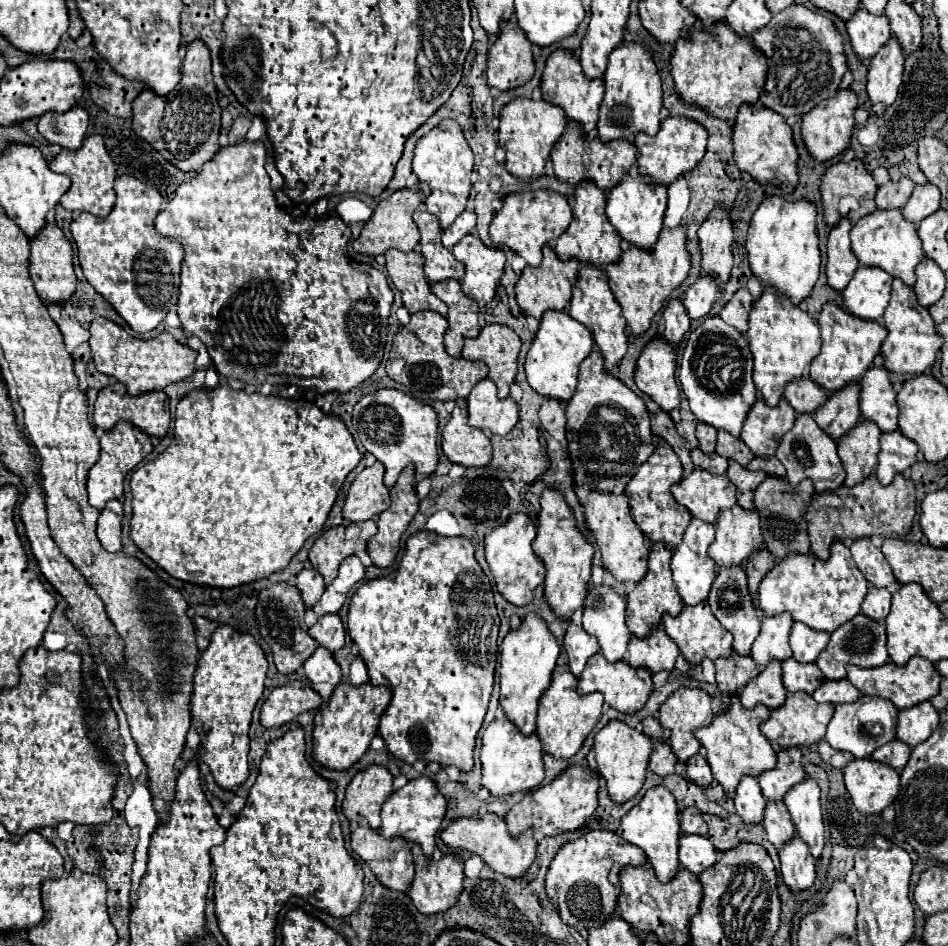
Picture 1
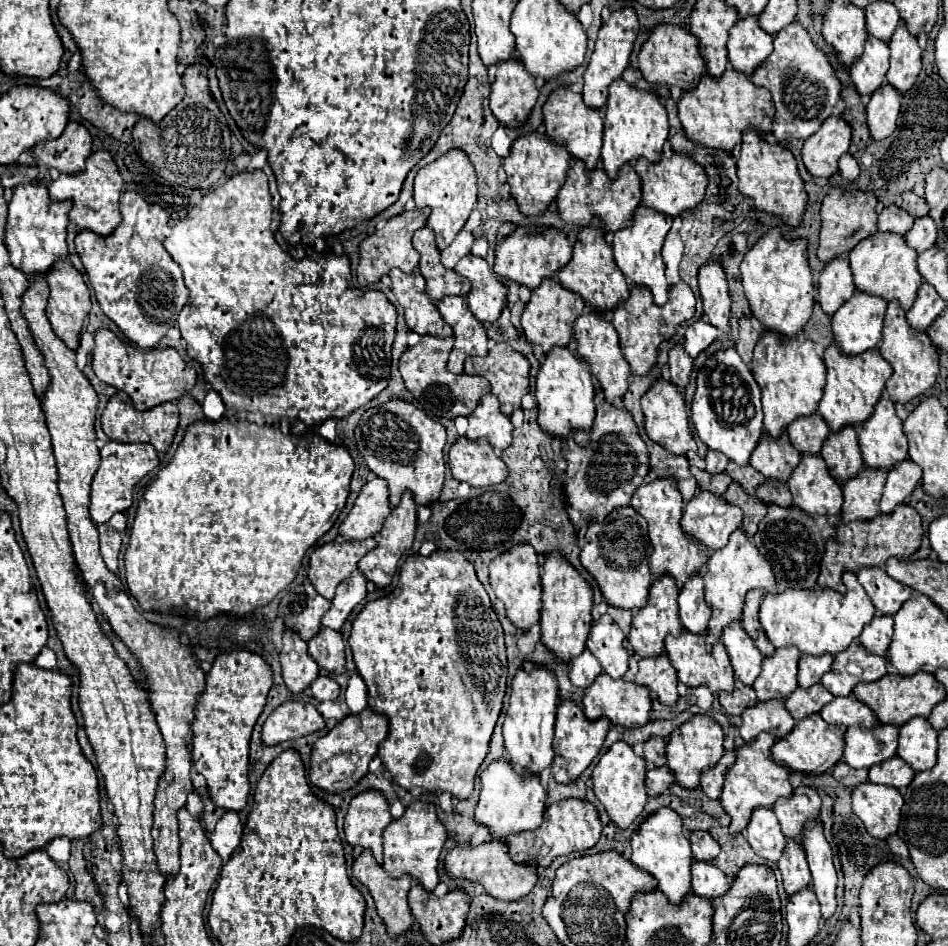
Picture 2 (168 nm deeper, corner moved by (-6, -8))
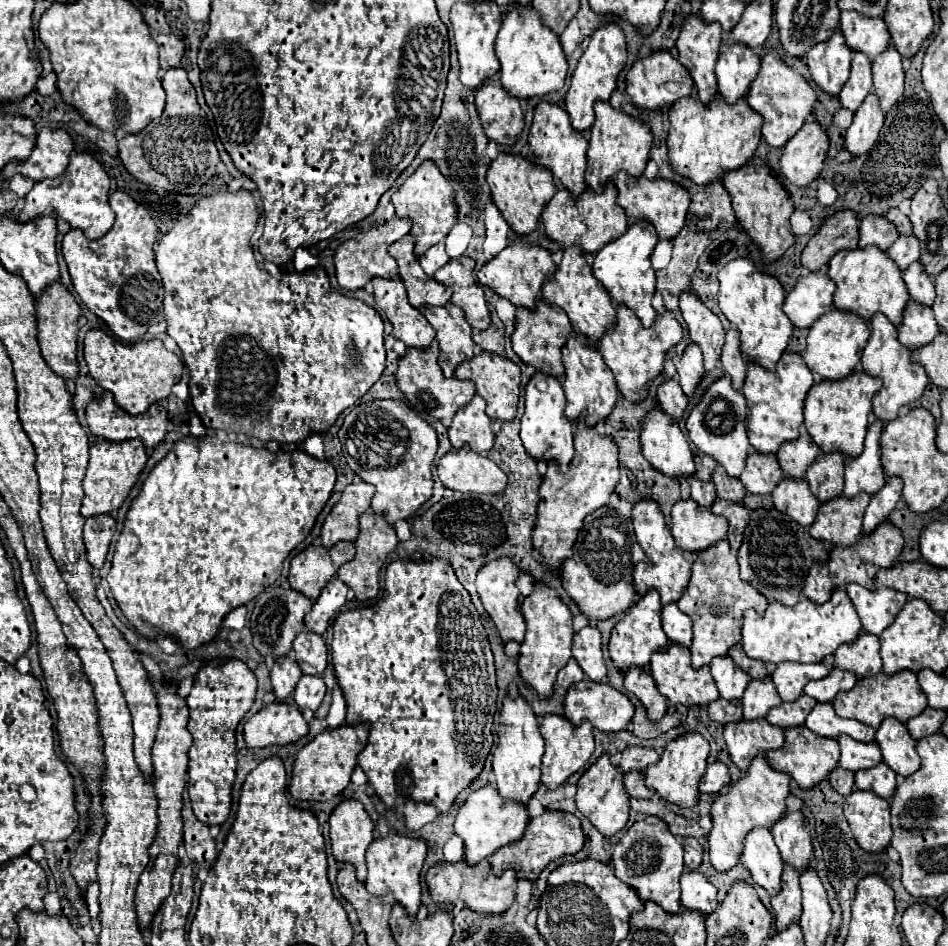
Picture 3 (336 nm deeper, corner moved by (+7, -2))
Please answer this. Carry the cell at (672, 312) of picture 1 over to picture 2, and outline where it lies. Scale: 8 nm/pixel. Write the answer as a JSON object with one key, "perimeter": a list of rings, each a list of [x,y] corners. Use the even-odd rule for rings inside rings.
{"perimeter":[[[682,344],[674,346],[670,350],[670,360],[668,360],[668,366],[670,366],[670,378],[672,382],[676,384],[676,388],[680,392],[686,390],[688,382],[690,382],[690,374],[692,374],[692,360],[690,356],[686,356]]]}

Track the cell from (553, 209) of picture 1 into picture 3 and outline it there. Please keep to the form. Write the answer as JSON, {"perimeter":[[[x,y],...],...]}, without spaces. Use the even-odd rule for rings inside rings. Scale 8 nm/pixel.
{"perimeter":[[[511,242],[505,246],[497,256],[493,256],[489,262],[483,264],[483,268],[477,274],[477,280],[483,286],[491,286],[499,296],[511,300],[515,306],[525,306],[533,308],[535,302],[541,296],[541,286],[547,276],[555,272],[555,262],[551,258],[551,252],[539,244],[529,244],[529,242]]]}

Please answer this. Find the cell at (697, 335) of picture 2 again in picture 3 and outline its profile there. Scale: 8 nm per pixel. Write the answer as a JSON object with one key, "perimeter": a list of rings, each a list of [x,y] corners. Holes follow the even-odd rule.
{"perimeter":[[[689,342],[683,350],[683,354],[679,354],[679,360],[677,360],[675,366],[677,366],[677,376],[679,376],[679,384],[681,384],[683,392],[687,396],[691,396],[699,378],[705,374],[703,356],[701,356],[699,346]]]}

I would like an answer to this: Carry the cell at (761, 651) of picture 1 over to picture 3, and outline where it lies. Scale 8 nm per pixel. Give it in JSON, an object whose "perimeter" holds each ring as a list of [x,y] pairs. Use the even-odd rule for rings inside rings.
{"perimeter":[[[771,674],[763,678],[755,678],[747,684],[745,694],[743,694],[743,718],[745,720],[755,720],[755,718],[765,718],[769,708],[781,704],[781,698],[773,686]]]}

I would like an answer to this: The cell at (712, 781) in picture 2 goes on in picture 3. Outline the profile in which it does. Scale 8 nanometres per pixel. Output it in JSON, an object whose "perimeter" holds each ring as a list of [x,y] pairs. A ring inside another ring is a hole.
{"perimeter":[[[713,762],[707,766],[705,770],[705,776],[701,778],[699,782],[699,790],[705,792],[705,794],[717,794],[721,792],[727,784],[731,782],[729,778],[729,770],[723,762]]]}

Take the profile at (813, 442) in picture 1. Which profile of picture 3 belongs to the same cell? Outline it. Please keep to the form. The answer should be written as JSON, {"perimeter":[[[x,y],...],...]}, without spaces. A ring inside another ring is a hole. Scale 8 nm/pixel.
{"perimeter":[[[783,478],[773,490],[773,502],[777,510],[793,516],[793,520],[803,526],[813,524],[815,514],[821,506],[817,496],[813,496],[809,484],[797,478]]]}

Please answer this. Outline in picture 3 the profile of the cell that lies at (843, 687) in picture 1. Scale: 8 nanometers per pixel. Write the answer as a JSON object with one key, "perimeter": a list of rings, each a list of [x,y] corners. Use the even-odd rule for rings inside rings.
{"perimeter":[[[819,702],[807,716],[805,726],[811,728],[811,732],[817,732],[819,736],[837,738],[841,734],[847,734],[859,742],[871,742],[875,740],[875,730],[871,726],[865,728],[865,724],[857,720],[845,720],[837,716],[831,702]]]}

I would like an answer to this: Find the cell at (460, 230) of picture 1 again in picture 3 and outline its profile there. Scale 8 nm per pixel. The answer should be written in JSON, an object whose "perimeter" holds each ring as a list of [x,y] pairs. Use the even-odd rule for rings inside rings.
{"perimeter":[[[439,242],[439,244],[431,246],[423,256],[419,256],[419,262],[429,276],[433,276],[437,272],[437,268],[441,268],[447,260],[449,260],[449,256],[445,252],[445,242]]]}

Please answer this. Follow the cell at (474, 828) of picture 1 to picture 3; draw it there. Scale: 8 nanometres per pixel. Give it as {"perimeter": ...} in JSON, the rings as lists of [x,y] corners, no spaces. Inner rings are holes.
{"perimeter":[[[459,860],[459,862],[437,862],[433,864],[427,874],[427,886],[429,892],[433,896],[435,902],[465,902],[465,906],[469,906],[471,910],[483,912],[483,914],[501,914],[505,912],[513,898],[515,898],[515,884],[517,884],[517,872],[513,872],[511,868],[505,870],[501,876],[493,874],[489,860],[481,860],[475,866],[465,864],[467,860]]]}

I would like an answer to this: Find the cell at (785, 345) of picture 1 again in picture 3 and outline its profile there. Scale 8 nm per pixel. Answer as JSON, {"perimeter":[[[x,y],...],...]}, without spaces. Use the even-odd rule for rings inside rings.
{"perimeter":[[[783,352],[779,362],[775,364],[775,370],[767,370],[755,362],[747,364],[747,378],[743,386],[749,408],[747,432],[749,442],[757,452],[777,452],[781,442],[795,440],[799,436],[799,428],[803,424],[803,400],[813,382],[815,380],[811,370],[807,368],[801,354],[795,352]]]}

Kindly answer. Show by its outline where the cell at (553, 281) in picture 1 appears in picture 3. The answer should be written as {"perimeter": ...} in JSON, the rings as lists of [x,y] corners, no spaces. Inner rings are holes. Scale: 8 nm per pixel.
{"perimeter":[[[539,300],[535,308],[523,308],[517,306],[517,318],[515,318],[515,332],[511,336],[511,346],[513,352],[525,362],[535,366],[539,372],[551,374],[551,376],[561,376],[563,374],[563,364],[561,364],[561,346],[565,344],[567,336],[573,332],[569,318],[561,308],[555,304],[549,304],[545,300]]]}

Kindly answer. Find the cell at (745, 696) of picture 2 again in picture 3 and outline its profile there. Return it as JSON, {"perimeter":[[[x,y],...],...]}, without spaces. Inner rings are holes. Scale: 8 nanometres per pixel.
{"perimeter":[[[717,698],[717,700],[707,704],[707,712],[709,712],[709,718],[719,722],[719,724],[729,724],[733,720],[743,720],[743,712],[741,712],[741,702],[739,700]]]}

